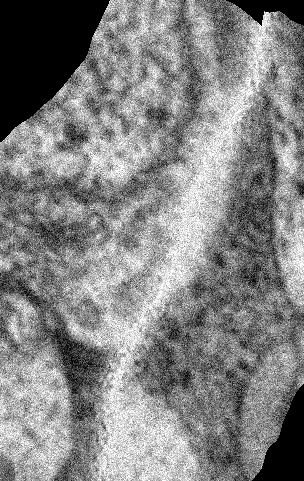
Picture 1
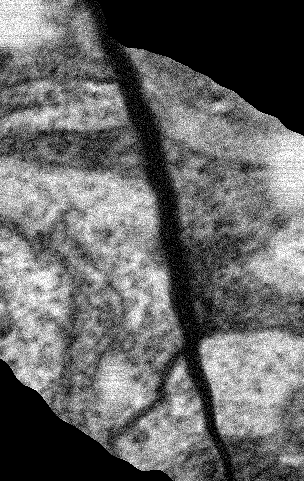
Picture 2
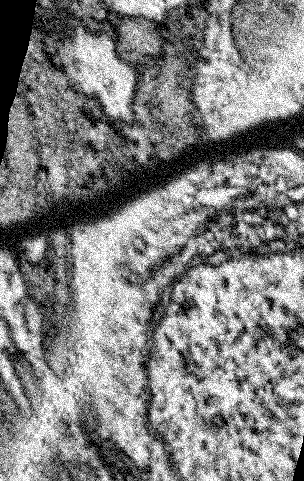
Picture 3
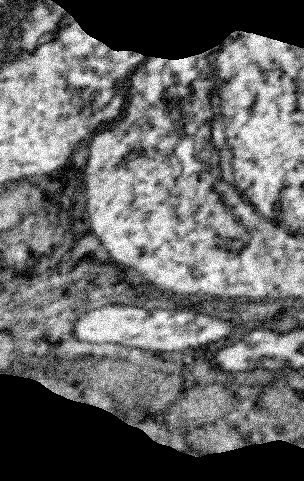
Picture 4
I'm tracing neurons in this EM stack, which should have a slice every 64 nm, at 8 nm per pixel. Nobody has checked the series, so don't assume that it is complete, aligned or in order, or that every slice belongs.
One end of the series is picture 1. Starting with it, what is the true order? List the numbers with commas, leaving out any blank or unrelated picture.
1, 2, 3, 4

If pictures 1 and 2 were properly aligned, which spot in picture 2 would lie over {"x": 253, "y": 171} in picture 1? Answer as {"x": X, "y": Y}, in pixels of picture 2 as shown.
{"x": 49, "y": 153}

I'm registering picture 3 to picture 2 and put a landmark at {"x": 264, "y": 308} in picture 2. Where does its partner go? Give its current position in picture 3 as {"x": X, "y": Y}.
{"x": 172, "y": 108}

